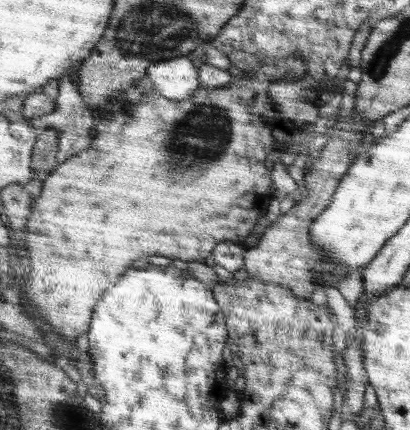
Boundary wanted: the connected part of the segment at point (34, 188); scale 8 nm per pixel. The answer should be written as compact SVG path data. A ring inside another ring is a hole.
M53 131L49 136L43 136L35 142L32 153L33 179L25 187L25 190L32 195L32 199L38 199L40 190L45 178L51 173L48 171L51 164L57 164L57 147L59 143L59 132Z

